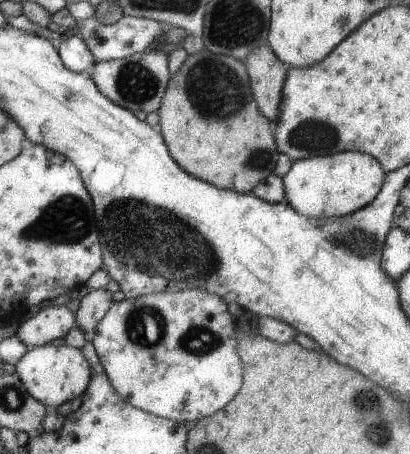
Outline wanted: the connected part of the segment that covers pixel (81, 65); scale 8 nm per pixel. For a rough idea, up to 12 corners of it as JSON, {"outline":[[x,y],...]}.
{"outline":[[76,34],[62,38],[57,54],[74,74],[94,66],[90,48]]}

